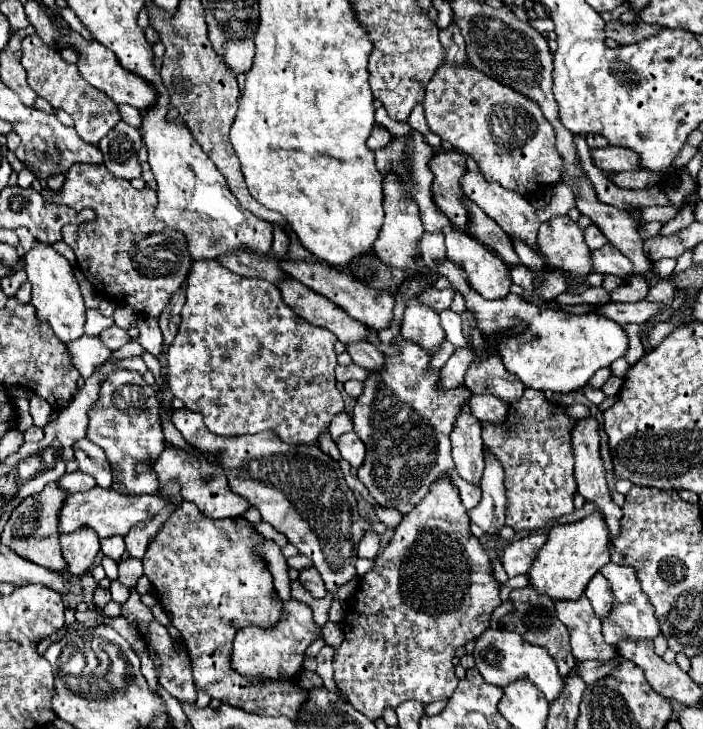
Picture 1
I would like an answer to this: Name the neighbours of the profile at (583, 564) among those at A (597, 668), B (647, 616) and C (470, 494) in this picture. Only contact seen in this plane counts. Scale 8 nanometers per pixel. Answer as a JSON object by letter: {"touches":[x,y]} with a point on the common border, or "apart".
{"A":"apart","B":{"touches":[604,565]},"C":"apart"}

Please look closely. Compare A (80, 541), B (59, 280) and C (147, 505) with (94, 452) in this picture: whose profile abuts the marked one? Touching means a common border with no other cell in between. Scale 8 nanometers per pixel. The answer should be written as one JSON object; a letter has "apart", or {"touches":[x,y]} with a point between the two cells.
{"A":"apart","B":"apart","C":{"touches":[102,487]}}

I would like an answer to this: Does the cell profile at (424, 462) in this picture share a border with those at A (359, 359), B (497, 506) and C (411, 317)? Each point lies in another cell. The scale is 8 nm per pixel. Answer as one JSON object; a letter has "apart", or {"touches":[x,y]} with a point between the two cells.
{"A":{"touches":[383,365]},"B":"apart","C":{"touches":[417,343]}}

